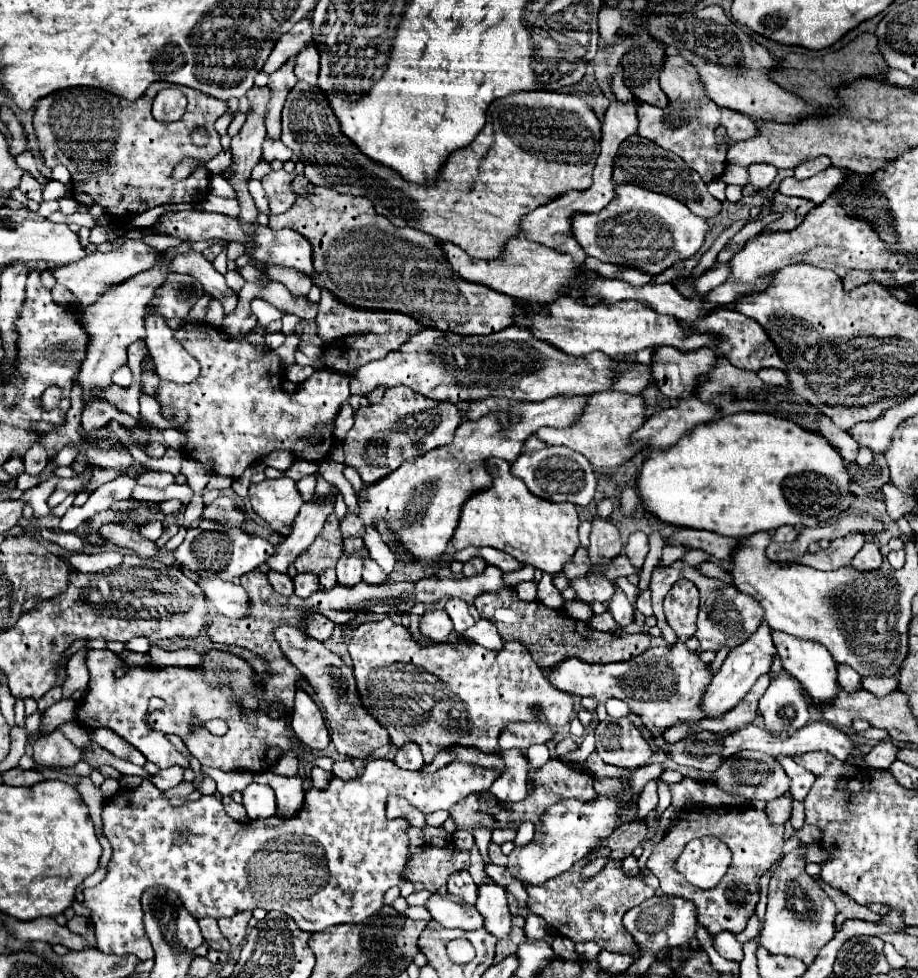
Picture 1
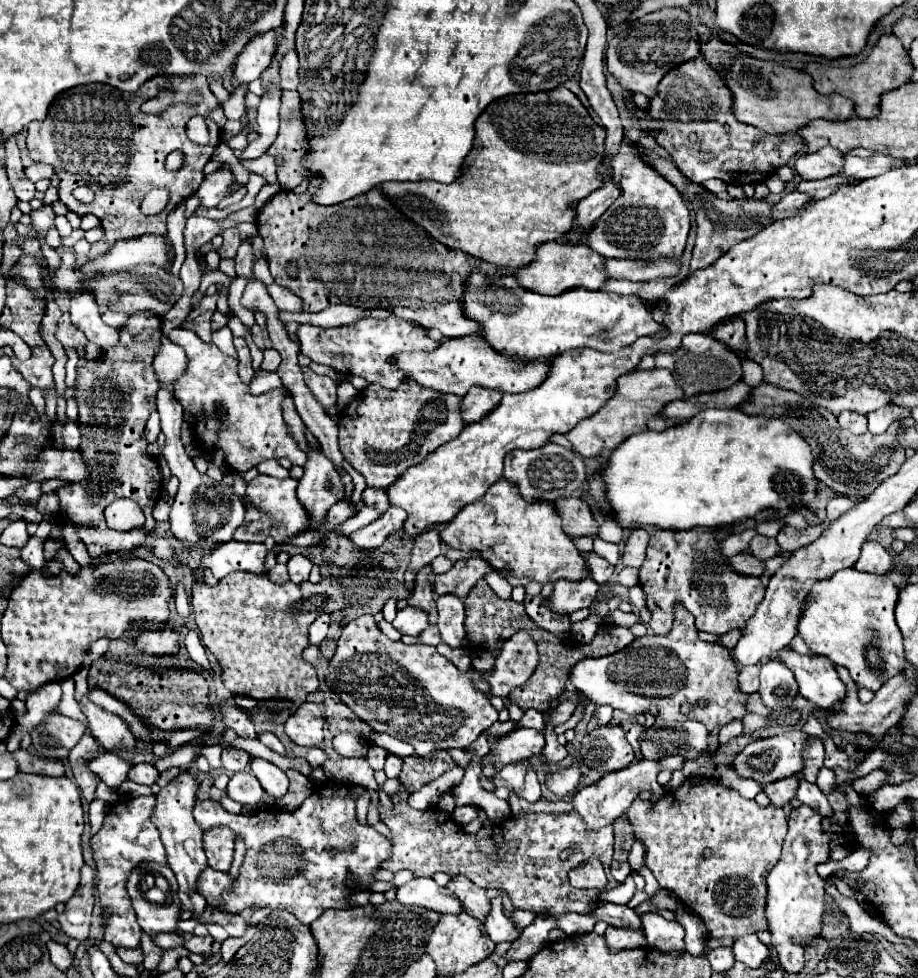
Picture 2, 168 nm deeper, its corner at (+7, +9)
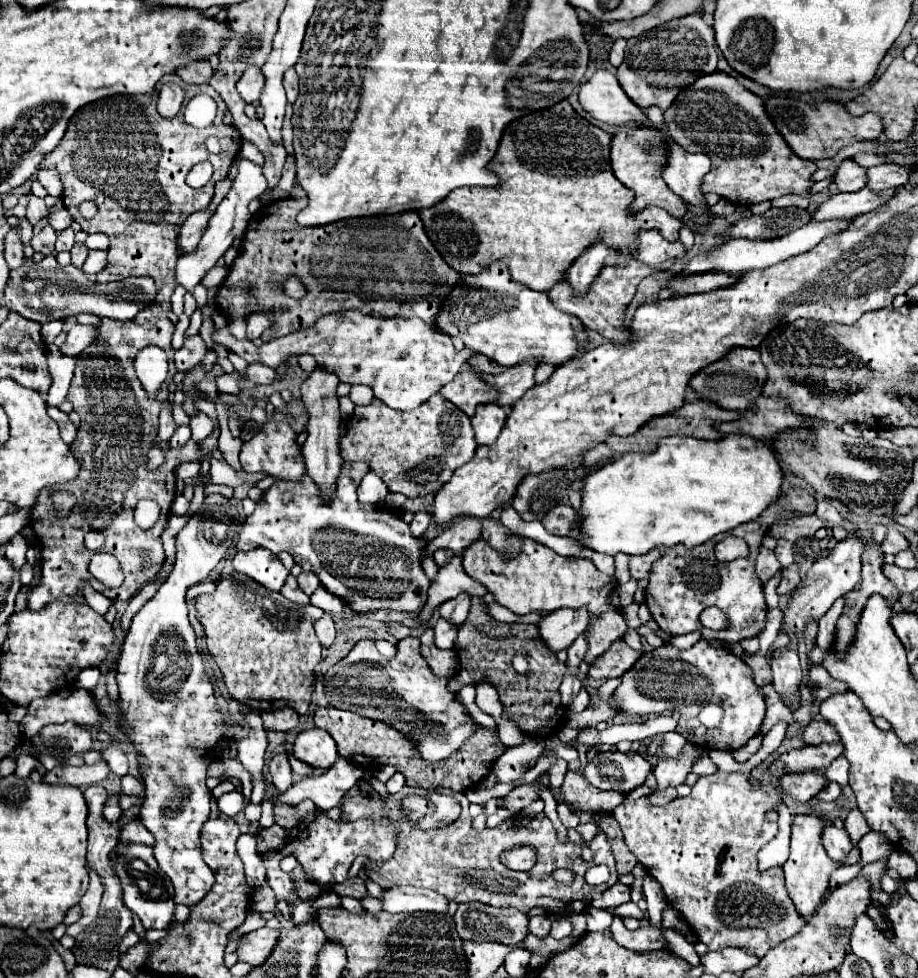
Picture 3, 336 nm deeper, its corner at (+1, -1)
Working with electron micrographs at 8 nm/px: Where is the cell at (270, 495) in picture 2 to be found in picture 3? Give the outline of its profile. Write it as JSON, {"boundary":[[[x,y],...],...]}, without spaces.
{"boundary":[[[344,462],[332,504],[322,504],[316,484],[308,476],[292,490],[268,488],[256,502],[256,510],[244,520],[236,550],[262,546],[274,554],[290,552],[294,562],[314,572],[328,592],[346,598],[354,612],[380,608],[420,612],[430,588],[430,580],[420,566],[424,542],[410,536],[408,524],[390,506],[358,502],[356,488],[368,470],[366,462]]]}

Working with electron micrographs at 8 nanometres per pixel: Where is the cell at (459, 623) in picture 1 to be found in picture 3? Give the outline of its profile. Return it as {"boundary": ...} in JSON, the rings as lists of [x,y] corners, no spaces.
{"boundary":[[[438,618],[438,622],[434,624],[434,632],[436,632],[436,646],[442,650],[452,650],[454,648],[454,638],[458,636],[460,626],[454,626],[452,622],[446,622],[446,618]]]}

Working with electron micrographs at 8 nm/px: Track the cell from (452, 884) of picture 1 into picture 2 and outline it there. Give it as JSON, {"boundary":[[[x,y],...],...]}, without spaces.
{"boundary":[[[454,876],[448,884],[448,890],[454,892],[454,896],[460,900],[462,910],[468,916],[472,916],[480,922],[486,920],[486,916],[490,912],[490,898],[486,896],[486,890],[472,884],[466,876]]]}

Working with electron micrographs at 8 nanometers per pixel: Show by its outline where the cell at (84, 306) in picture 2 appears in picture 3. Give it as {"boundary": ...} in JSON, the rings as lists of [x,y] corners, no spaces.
{"boundary":[[[74,324],[68,332],[66,344],[62,344],[62,352],[68,356],[76,356],[80,354],[84,348],[92,346],[96,342],[96,338],[100,338],[98,334],[98,326],[92,324]]]}

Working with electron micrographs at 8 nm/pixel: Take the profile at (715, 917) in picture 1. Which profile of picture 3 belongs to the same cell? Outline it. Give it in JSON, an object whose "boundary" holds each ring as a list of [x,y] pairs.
{"boundary":[[[716,772],[700,776],[688,796],[676,798],[666,806],[652,806],[646,798],[636,802],[624,800],[612,810],[612,816],[618,820],[624,840],[638,862],[660,882],[668,906],[684,916],[708,950],[736,946],[762,958],[770,948],[798,934],[806,924],[786,894],[784,870],[780,866],[768,870],[758,868],[760,848],[778,834],[778,822],[768,822],[764,812],[772,810],[778,800],[780,794],[770,782],[762,782],[762,788],[754,788],[742,774]]]}

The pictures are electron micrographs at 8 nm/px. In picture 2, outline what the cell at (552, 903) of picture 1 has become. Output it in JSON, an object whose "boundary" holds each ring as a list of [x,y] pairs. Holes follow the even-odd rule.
{"boundary":[[[378,804],[378,812],[380,822],[392,830],[392,856],[382,862],[382,868],[394,874],[398,870],[410,870],[416,876],[434,876],[436,872],[446,872],[450,876],[462,874],[480,888],[506,890],[518,910],[530,910],[534,914],[554,918],[566,912],[592,912],[590,902],[598,890],[575,888],[568,882],[568,872],[588,862],[590,856],[596,856],[602,862],[608,880],[607,890],[619,885],[612,880],[610,873],[614,852],[612,826],[590,830],[575,811],[570,814],[518,814],[490,828],[482,828],[476,834],[466,834],[450,814],[438,808],[420,812],[408,804],[394,804],[392,810],[386,810]],[[564,848],[572,848],[570,860],[566,862],[562,862],[556,854]]]}

